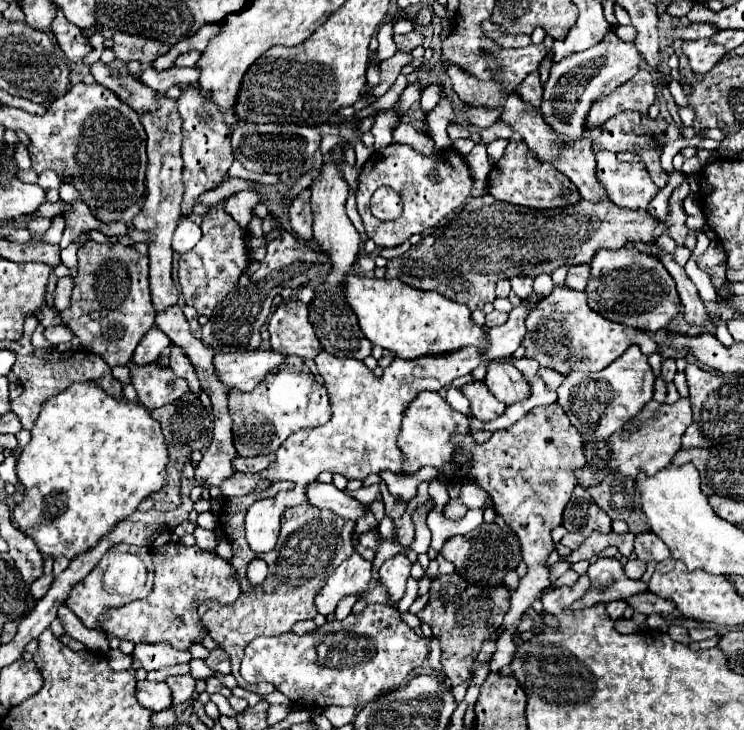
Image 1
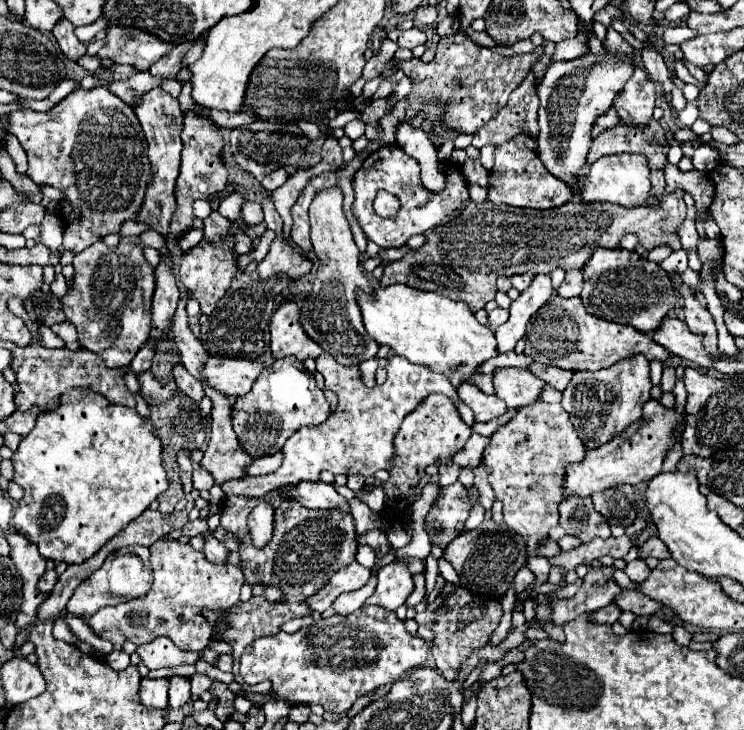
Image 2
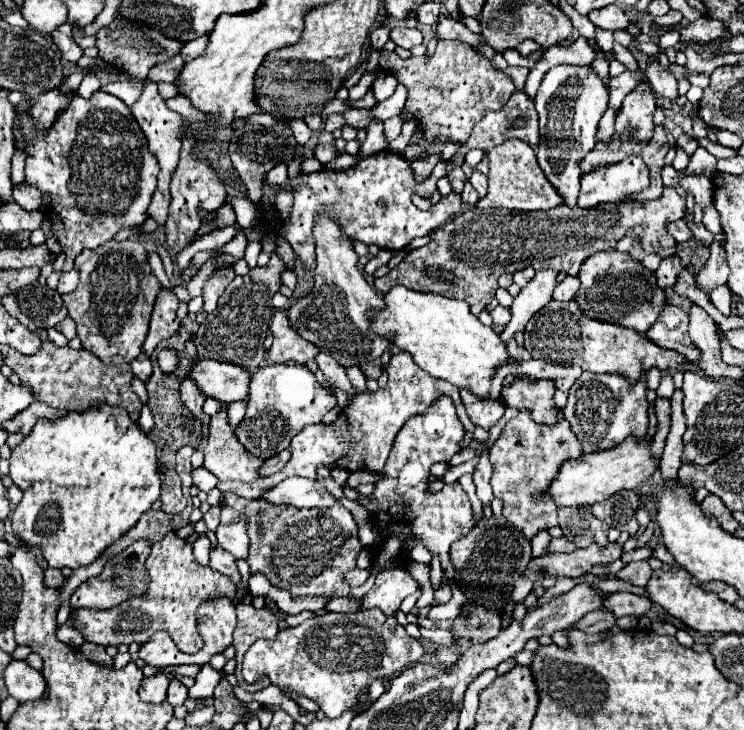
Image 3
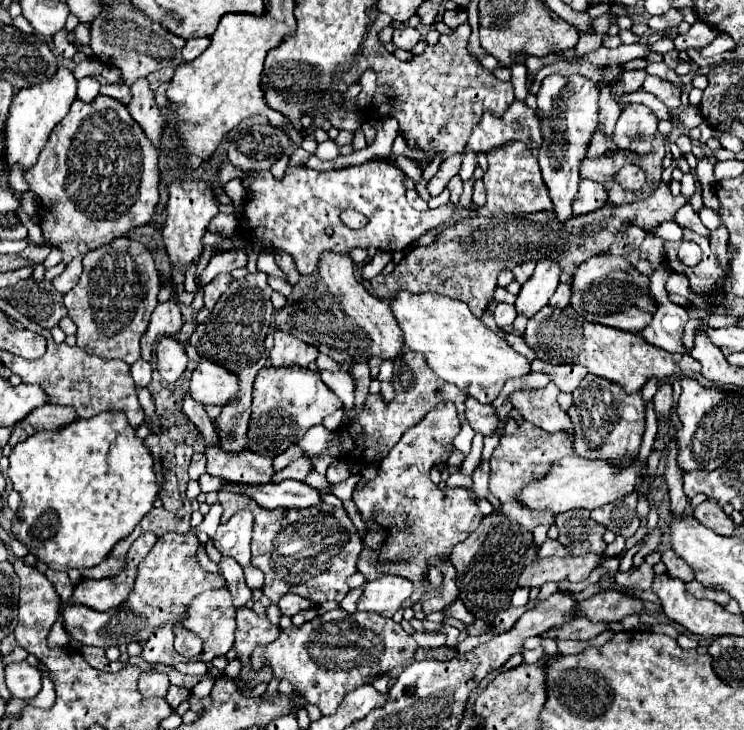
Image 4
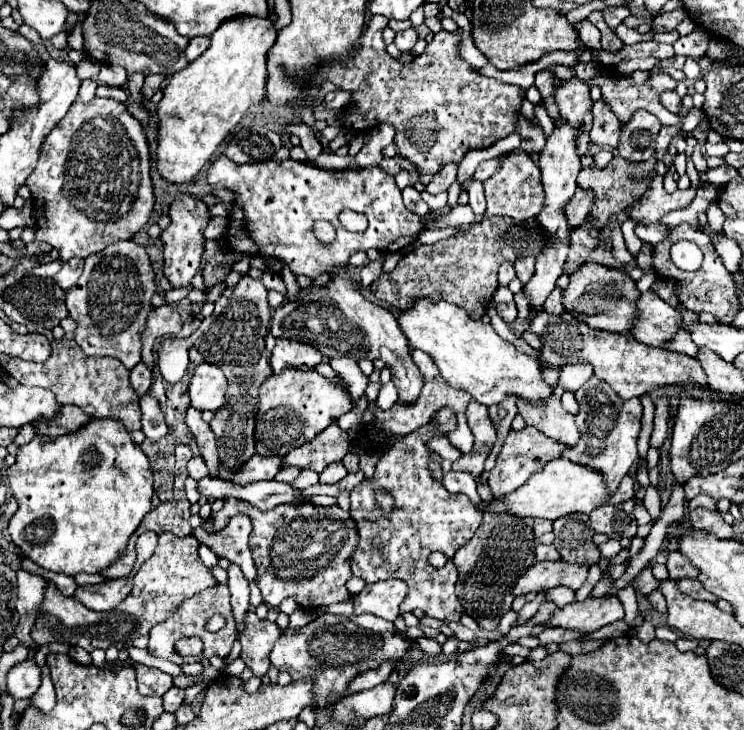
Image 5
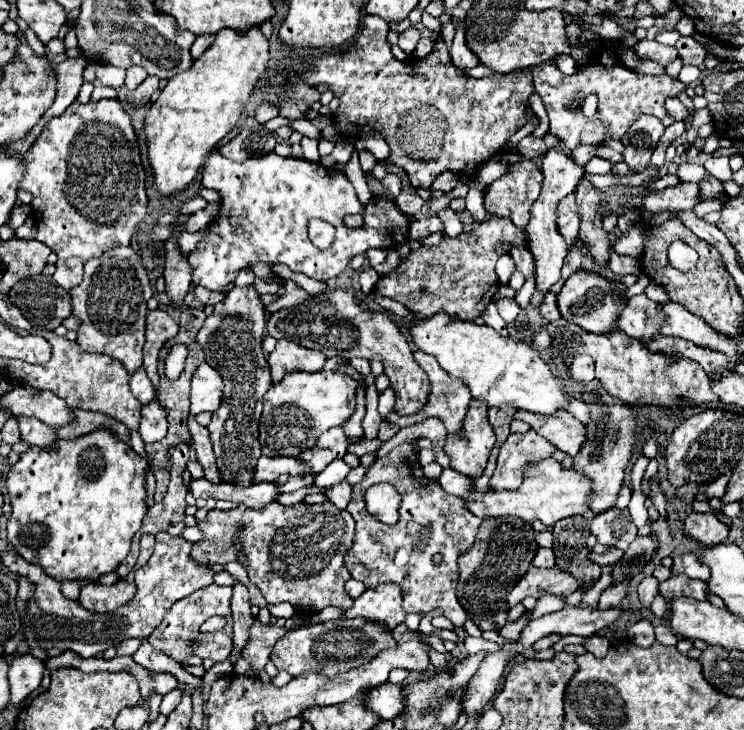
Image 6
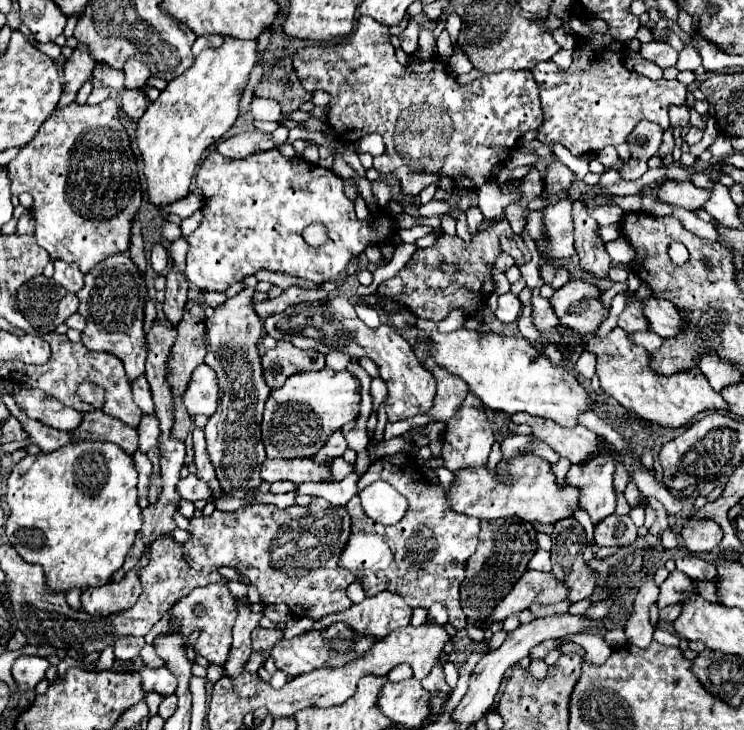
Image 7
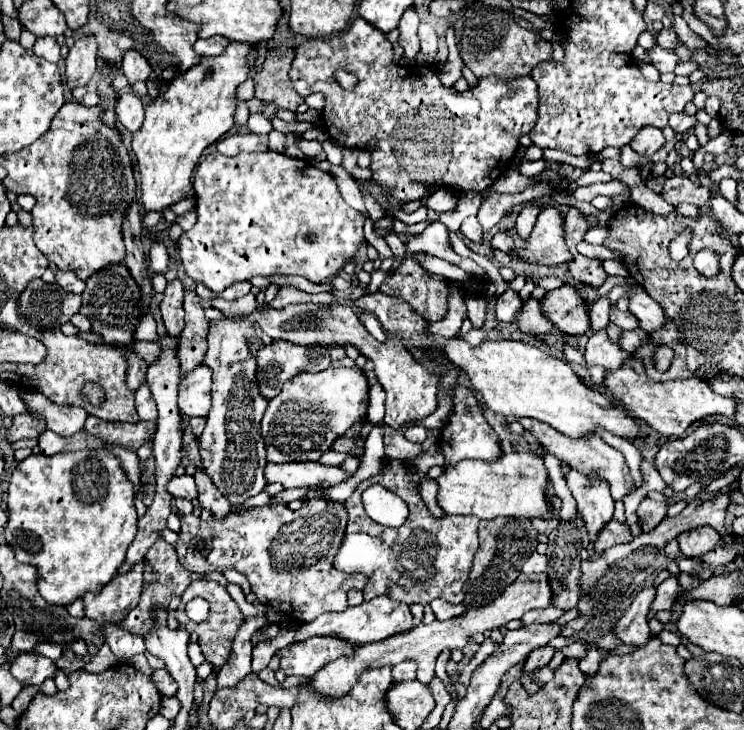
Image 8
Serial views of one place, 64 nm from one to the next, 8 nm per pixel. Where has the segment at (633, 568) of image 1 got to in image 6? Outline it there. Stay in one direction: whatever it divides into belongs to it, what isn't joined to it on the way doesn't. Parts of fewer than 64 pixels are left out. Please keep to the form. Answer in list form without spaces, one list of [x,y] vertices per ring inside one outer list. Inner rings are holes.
[[[654,576],[650,578],[644,578],[640,584],[638,584],[638,598],[642,602],[644,608],[648,608],[654,600],[654,596],[658,594],[658,580]]]

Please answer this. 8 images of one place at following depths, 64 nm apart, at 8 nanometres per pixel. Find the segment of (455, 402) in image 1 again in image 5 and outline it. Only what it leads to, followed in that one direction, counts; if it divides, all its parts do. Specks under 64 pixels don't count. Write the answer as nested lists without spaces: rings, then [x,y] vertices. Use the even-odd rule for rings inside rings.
[[[428,298],[416,300],[414,306],[398,318],[410,348],[430,354],[452,388],[466,390],[484,406],[500,404],[506,396],[522,398],[530,404],[544,404],[554,388],[542,378],[542,362],[538,356],[520,352],[514,344],[502,340],[490,324],[468,318],[466,310],[444,300],[434,304]]]

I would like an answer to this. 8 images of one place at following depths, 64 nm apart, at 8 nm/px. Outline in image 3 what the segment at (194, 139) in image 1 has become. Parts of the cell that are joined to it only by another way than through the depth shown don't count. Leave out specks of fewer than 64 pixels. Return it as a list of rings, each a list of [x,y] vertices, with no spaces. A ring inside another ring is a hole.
[[[186,136],[184,148],[180,152],[178,168],[170,182],[172,202],[170,202],[170,210],[168,210],[168,220],[164,224],[164,234],[166,234],[166,244],[170,246],[172,254],[180,254],[186,246],[190,246],[194,242],[194,238],[202,226],[202,216],[200,216],[198,208],[206,210],[208,214],[214,214],[224,204],[224,196],[226,196],[224,186],[218,180],[216,172],[206,162],[196,160],[194,146],[196,146],[196,142],[192,140],[192,136]]]

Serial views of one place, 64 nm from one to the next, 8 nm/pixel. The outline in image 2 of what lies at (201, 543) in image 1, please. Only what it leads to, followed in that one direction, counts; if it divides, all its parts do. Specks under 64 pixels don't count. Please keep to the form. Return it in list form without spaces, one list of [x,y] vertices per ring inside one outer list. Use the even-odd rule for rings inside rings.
[[[204,534],[206,536],[206,544],[204,544],[204,554],[206,554],[206,558],[210,560],[210,562],[220,562],[220,564],[226,564],[226,560],[228,560],[228,548],[222,544],[222,542],[218,542],[212,534]]]

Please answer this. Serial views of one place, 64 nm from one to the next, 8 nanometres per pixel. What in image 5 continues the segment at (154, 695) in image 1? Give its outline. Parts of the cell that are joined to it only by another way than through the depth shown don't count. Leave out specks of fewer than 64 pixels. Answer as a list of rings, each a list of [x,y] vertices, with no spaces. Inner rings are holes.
[[[116,658],[116,660],[106,660],[108,666],[118,666],[118,664],[124,664],[124,666],[130,666],[136,670],[136,678],[138,678],[138,692],[142,696],[164,696],[172,686],[174,686],[174,678],[170,674],[164,674],[156,668],[148,668],[148,666],[142,666],[138,662],[132,662],[132,658]]]

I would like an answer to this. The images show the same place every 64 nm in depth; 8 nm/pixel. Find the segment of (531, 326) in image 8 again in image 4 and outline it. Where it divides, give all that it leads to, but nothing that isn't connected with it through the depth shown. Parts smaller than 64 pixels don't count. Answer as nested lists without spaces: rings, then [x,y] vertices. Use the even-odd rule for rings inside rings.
[[[560,284],[548,304],[556,306],[556,308],[564,308],[564,306],[568,306],[568,296],[570,296],[570,284]]]

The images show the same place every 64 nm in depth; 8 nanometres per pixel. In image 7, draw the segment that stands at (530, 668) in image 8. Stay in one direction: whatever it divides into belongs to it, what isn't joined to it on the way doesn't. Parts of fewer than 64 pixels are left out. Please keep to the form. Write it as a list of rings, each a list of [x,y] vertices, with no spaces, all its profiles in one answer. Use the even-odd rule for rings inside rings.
[[[548,640],[548,642],[542,642],[540,646],[534,646],[532,652],[530,652],[530,660],[544,660],[548,652],[552,652],[556,648],[556,642],[554,640]]]

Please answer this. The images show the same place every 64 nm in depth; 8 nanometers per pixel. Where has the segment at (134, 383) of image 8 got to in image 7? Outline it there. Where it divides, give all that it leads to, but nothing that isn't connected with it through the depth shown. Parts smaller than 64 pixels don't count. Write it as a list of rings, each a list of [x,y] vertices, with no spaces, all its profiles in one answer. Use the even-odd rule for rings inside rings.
[[[128,252],[114,254],[84,276],[84,288],[76,294],[80,298],[80,314],[86,318],[86,328],[82,332],[82,342],[88,350],[104,350],[118,356],[124,362],[126,376],[130,382],[144,374],[146,360],[146,338],[142,330],[144,322],[144,302],[148,298],[148,288],[144,278],[140,278]]]

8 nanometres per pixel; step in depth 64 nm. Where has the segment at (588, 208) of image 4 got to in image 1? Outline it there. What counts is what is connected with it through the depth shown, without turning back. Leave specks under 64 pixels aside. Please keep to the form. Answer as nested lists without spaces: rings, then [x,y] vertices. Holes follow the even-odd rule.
[[[632,152],[596,154],[596,176],[598,176],[598,182],[604,188],[606,196],[610,198],[610,202],[614,202],[616,206],[622,206],[622,208],[630,208],[630,210],[642,208],[644,210],[652,202],[652,198],[658,194],[658,188],[650,180],[650,174],[644,170],[640,156],[634,156]]]

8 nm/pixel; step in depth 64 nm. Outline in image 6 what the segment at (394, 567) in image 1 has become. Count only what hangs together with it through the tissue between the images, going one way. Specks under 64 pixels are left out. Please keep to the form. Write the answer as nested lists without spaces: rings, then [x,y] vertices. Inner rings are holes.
[[[380,584],[376,590],[366,590],[354,600],[354,606],[344,612],[344,618],[364,618],[366,622],[378,622],[388,630],[394,630],[406,620],[400,586]]]

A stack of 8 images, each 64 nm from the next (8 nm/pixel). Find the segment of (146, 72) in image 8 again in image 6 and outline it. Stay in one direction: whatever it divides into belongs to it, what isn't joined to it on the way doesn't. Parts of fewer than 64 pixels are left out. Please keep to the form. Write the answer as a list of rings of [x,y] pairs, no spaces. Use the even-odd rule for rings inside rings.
[[[130,66],[126,70],[126,88],[136,88],[146,80],[146,70],[142,66]]]

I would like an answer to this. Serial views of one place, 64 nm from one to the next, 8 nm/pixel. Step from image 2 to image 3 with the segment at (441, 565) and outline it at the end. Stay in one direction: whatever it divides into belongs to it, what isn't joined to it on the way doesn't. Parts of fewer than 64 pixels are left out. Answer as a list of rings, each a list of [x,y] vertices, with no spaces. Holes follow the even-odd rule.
[[[454,580],[449,581],[449,586],[453,593],[452,598],[444,606],[438,605],[433,607],[427,615],[428,618],[434,620],[454,619],[461,613],[464,602],[466,601],[464,592]]]

